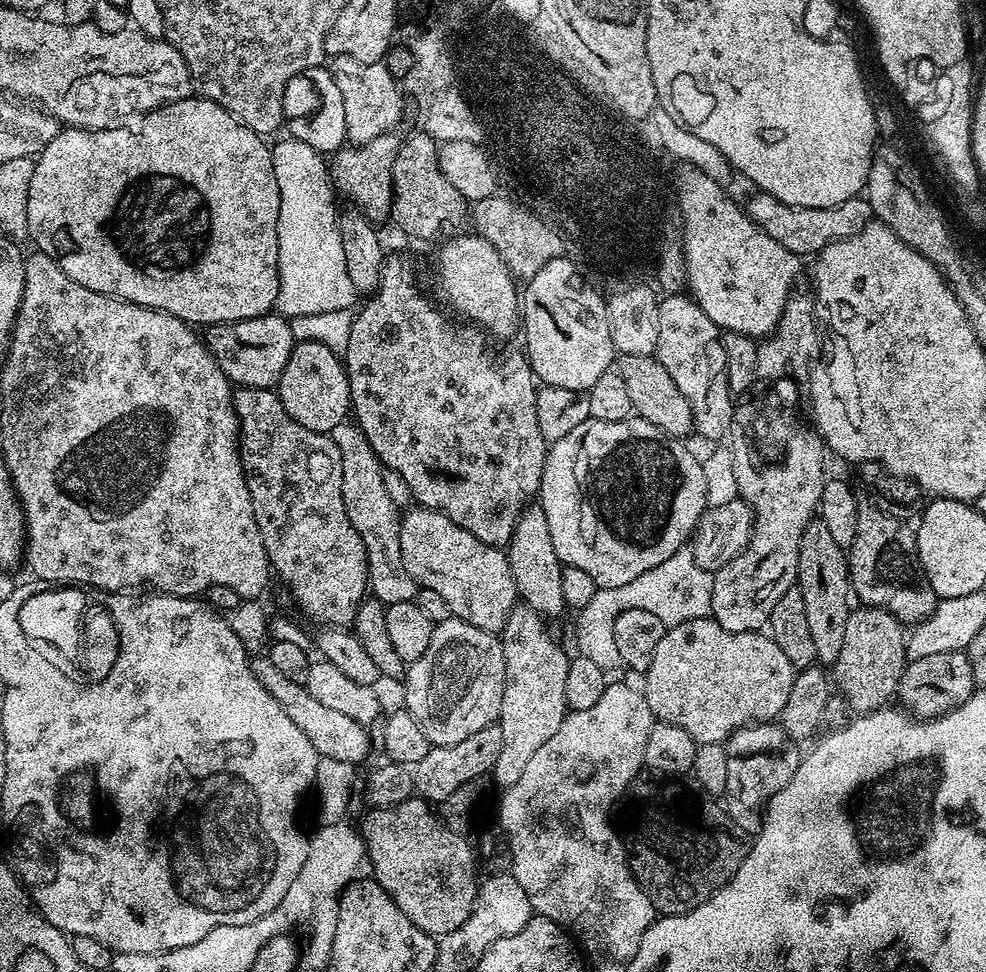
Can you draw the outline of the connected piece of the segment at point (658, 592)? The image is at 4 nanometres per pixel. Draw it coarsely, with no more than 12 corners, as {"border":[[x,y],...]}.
{"border":[[671,556],[575,613],[575,651],[617,667],[616,619],[708,616],[713,573]]}

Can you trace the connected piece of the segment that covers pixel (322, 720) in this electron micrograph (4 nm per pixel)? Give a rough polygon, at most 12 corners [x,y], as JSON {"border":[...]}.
{"border":[[266,658],[257,682],[320,757],[359,765],[369,732],[290,682]]}

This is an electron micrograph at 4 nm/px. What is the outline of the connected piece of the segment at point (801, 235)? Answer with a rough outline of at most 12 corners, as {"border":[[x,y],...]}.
{"border":[[757,191],[748,219],[801,258],[855,237],[864,198],[795,208]]}

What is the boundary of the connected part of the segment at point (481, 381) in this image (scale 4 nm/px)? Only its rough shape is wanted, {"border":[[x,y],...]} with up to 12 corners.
{"border":[[406,261],[342,355],[381,465],[500,548],[546,442],[523,355],[464,348]]}

